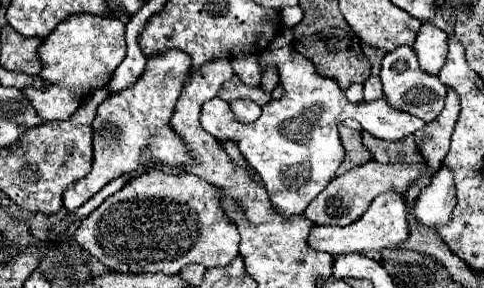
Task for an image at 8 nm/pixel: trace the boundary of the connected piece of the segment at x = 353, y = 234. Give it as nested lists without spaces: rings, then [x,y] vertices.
[[[388,190],[388,192],[382,192],[378,194],[370,208],[366,210],[366,214],[358,220],[358,222],[352,222],[350,226],[346,228],[338,228],[338,226],[312,226],[310,230],[310,236],[308,236],[308,246],[314,248],[314,250],[320,250],[320,252],[328,252],[332,256],[336,254],[350,254],[350,252],[366,252],[366,250],[384,250],[384,248],[398,248],[404,240],[408,238],[408,206],[406,206],[406,200],[402,198],[402,194],[394,192],[394,190]]]

